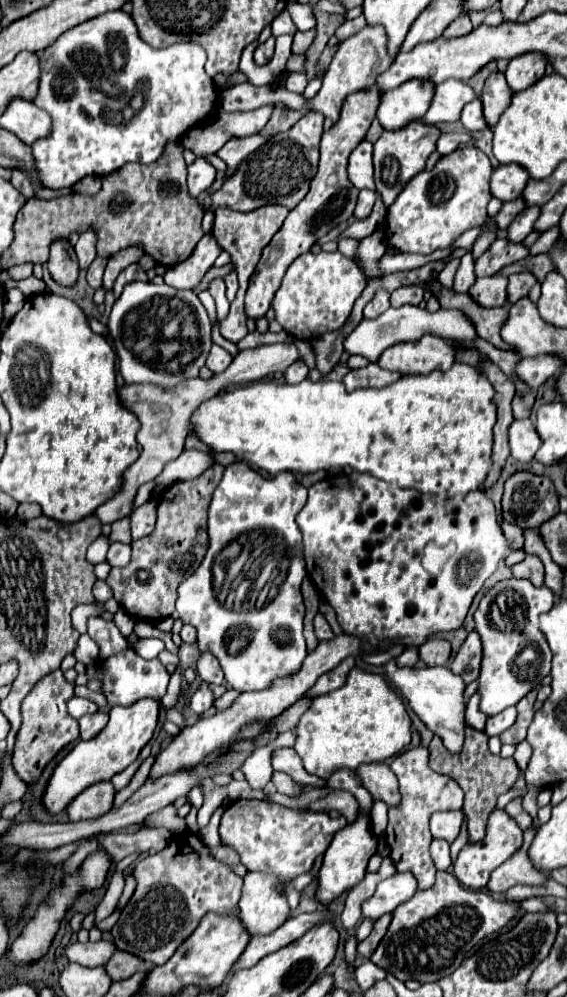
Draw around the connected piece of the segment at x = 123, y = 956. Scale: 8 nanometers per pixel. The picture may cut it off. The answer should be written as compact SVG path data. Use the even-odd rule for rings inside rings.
M116 951L110 961L106 963L106 971L112 977L112 981L120 981L120 979L128 979L138 971L150 971L154 965L148 961L142 961L138 957L132 957L126 951Z

